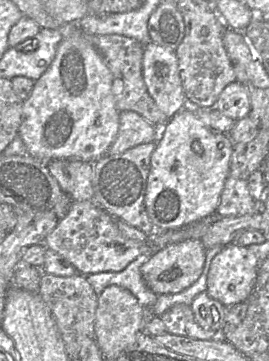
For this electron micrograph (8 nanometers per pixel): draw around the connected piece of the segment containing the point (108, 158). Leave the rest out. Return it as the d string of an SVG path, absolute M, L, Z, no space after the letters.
M153 141L137 145L119 154L107 152L94 162L94 202L114 218L125 221L147 235L153 234L155 231L154 224L145 207L145 193L151 155L156 146L157 142Z

